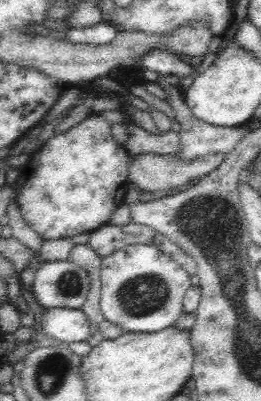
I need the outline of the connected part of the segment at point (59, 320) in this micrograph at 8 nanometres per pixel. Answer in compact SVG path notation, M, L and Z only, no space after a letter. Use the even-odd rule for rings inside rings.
M45 309L42 327L47 336L62 340L64 344L85 341L89 334L89 321L80 309Z

